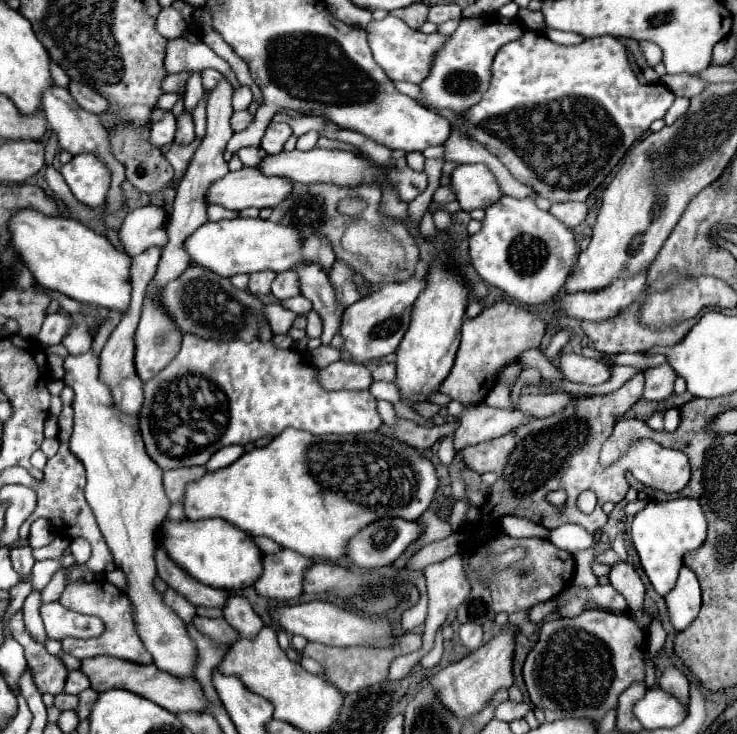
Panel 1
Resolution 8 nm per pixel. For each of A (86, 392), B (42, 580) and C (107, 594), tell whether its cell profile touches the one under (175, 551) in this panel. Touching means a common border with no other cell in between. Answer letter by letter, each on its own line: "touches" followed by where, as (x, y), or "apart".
A: touches (161, 525)
B: apart
C: apart

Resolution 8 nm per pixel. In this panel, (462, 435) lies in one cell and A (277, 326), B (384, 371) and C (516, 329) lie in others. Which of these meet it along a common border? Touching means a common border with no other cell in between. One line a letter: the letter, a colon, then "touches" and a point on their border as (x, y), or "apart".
A: apart
B: apart
C: touches (467, 405)

